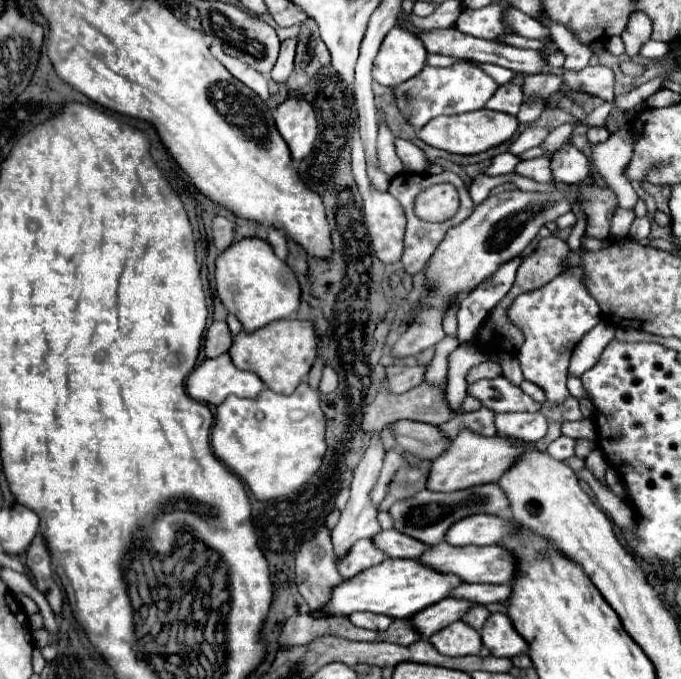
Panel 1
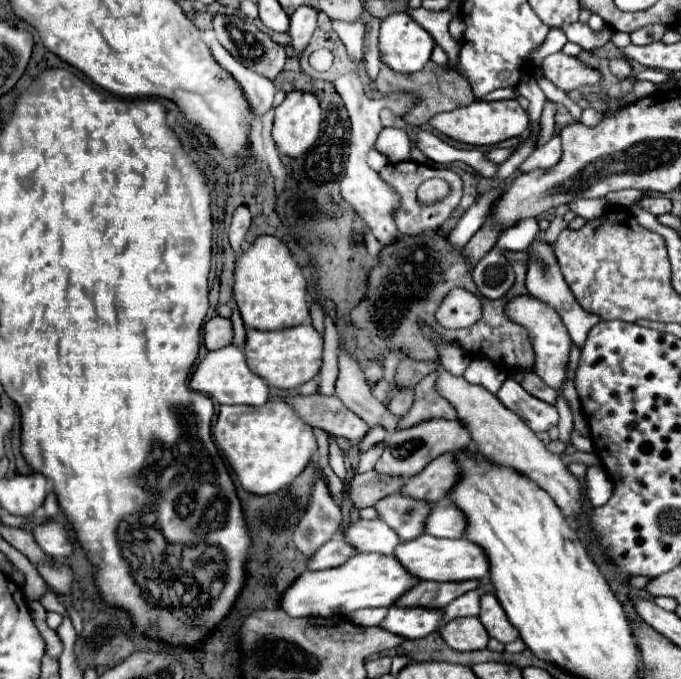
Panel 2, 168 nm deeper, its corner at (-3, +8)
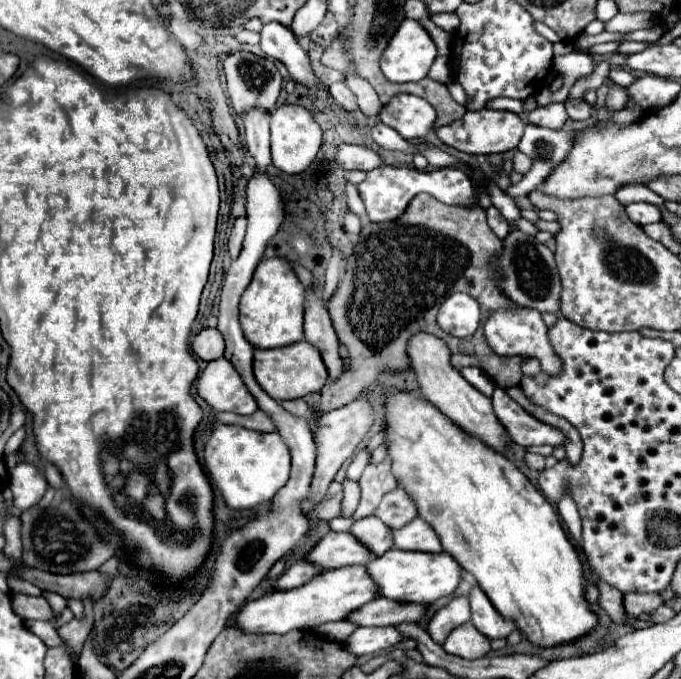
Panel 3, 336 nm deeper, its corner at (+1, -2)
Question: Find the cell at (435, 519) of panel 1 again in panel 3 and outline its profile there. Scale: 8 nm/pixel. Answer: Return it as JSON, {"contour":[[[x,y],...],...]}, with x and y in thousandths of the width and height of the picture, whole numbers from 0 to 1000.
{"contour":[[[549,757],[523,766],[520,775],[514,778],[514,786],[520,786],[526,795],[532,795],[552,819],[561,819],[567,810],[573,810],[579,804],[576,781],[561,775],[561,766],[549,763]]]}

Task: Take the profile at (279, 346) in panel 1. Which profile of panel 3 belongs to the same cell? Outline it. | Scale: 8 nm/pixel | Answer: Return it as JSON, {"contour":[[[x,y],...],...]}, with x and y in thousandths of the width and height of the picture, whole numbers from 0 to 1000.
{"contour":[[[441,501],[414,513],[396,513],[396,515],[373,515],[373,554],[385,574],[391,574],[394,583],[402,589],[432,589],[446,586],[455,577],[467,577],[482,563],[479,539],[467,521],[464,510],[455,510],[455,504]]]}

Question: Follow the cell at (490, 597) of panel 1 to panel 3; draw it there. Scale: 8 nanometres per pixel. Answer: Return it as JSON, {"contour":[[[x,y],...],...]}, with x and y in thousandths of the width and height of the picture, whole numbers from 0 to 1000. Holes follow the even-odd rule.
{"contour":[[[552,881],[549,887],[514,904],[511,913],[526,922],[570,922],[570,919],[584,922],[584,919],[599,919],[599,916],[614,919],[626,907],[626,898],[628,898],[628,890],[579,887],[570,881]],[[605,907],[620,907],[620,910],[605,910]],[[576,913],[590,913],[590,916],[576,916]]]}

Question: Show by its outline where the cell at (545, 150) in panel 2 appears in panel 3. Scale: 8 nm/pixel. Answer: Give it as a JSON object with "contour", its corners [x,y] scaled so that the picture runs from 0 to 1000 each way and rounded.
{"contour":[[[761,224],[761,227],[755,230],[755,253],[761,253],[761,256],[772,256],[781,242],[784,242],[781,233],[772,230],[772,227],[767,227],[767,224]]]}

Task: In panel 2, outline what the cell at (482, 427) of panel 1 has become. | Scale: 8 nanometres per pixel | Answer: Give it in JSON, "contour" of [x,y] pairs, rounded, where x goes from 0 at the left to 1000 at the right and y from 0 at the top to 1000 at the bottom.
{"contour":[[[628,619],[628,622],[620,622],[614,627],[576,636],[564,651],[564,666],[555,675],[549,692],[561,695],[561,698],[570,698],[570,701],[596,701],[596,704],[602,704],[602,701],[614,698],[637,675],[643,675],[655,666],[675,663],[687,654],[690,654],[687,633],[673,619]]]}

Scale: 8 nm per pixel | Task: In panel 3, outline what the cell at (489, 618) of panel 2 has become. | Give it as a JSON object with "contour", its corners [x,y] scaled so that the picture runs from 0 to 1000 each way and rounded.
{"contour":[[[702,863],[693,866],[690,872],[690,895],[693,895],[693,919],[699,922],[702,931],[708,931],[720,943],[746,940],[758,928],[758,919],[737,910],[720,890],[717,878]]]}

